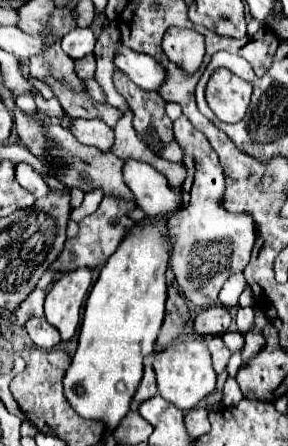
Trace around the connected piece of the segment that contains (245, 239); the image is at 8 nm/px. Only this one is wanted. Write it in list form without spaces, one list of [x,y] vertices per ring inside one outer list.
[[[186,116],[173,122],[174,138],[184,148],[184,164],[188,178],[182,186],[182,204],[172,218],[172,232],[176,242],[172,246],[172,272],[182,290],[182,296],[196,306],[216,304],[222,284],[236,272],[242,272],[248,264],[256,232],[252,230],[252,218],[240,214],[228,214],[220,206],[224,190],[224,172],[216,152],[202,132],[198,132]]]

